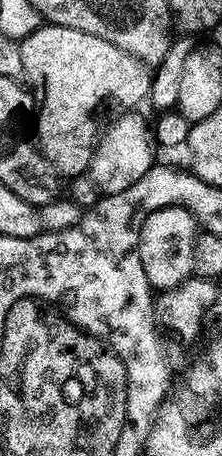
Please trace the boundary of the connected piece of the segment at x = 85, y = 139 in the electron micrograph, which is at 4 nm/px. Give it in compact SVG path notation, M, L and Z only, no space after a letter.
M44 24L40 29L26 37L20 44L21 59L24 65L23 79L31 91L36 116L36 145L38 151L56 168L63 179L90 174L94 169L94 157L102 134L94 116L106 103L120 107L120 110L136 110L142 102L149 99L152 88L153 71L146 63L117 48L111 41L103 40L91 33L78 29Z

